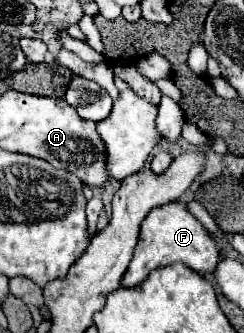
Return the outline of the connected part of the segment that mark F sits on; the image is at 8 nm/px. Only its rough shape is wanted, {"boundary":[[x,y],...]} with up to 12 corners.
{"boundary":[[186,204],[144,218],[124,288],[152,270],[182,262],[216,268],[218,254]]}

